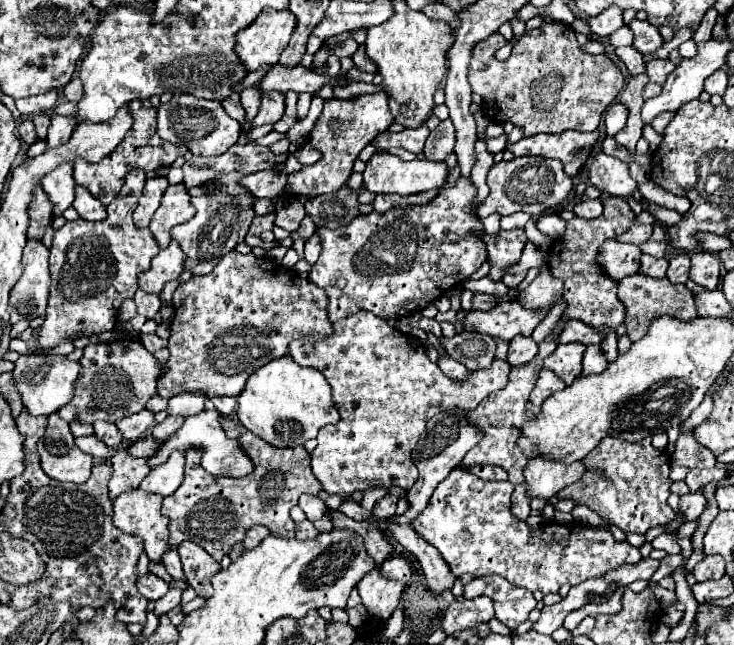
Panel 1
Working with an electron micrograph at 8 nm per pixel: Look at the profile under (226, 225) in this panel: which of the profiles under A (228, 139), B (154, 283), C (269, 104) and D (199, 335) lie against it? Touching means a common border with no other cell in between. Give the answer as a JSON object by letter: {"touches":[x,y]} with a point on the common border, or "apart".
{"A":"apart","B":{"touches":[182,251]},"C":"apart","D":{"touches":[215,263]}}

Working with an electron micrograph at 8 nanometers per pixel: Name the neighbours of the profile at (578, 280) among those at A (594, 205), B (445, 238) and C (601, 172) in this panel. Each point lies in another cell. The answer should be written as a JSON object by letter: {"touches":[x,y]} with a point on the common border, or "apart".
{"A":{"touches":[593,218]},"B":"apart","C":{"touches":[618,196]}}

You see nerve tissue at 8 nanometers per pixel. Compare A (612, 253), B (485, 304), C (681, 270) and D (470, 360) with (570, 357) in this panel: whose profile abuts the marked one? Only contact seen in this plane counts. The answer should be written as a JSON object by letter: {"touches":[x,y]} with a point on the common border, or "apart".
{"A":"apart","B":"apart","C":"apart","D":"apart"}

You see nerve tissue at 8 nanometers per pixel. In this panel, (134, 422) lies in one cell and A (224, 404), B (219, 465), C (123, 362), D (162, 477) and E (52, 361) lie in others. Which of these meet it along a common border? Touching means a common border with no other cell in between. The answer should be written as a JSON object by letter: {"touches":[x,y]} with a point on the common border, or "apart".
{"A":"apart","B":"apart","C":{"touches":[130,414]},"D":"apart","E":"apart"}

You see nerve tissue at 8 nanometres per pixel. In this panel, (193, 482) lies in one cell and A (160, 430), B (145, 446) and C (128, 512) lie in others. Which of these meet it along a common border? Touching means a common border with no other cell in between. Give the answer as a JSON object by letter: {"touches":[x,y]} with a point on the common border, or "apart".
{"A":"apart","B":"apart","C":{"touches":[168,522]}}

